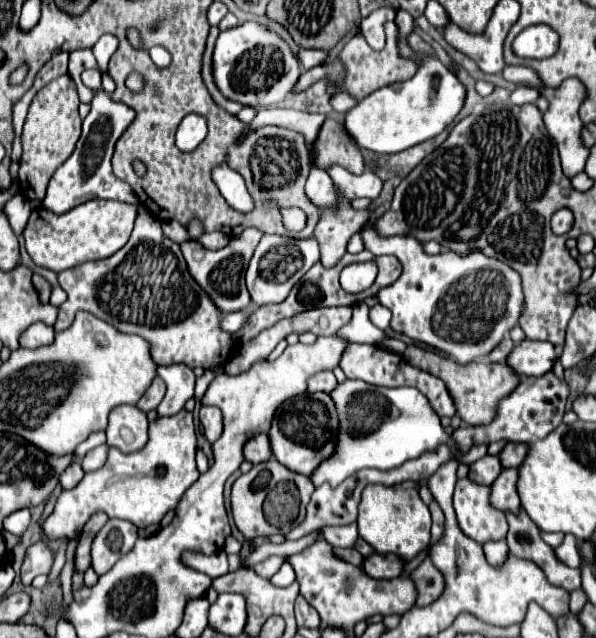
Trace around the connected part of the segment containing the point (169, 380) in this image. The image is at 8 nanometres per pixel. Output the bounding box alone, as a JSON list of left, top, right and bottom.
[157,364,195,416]

